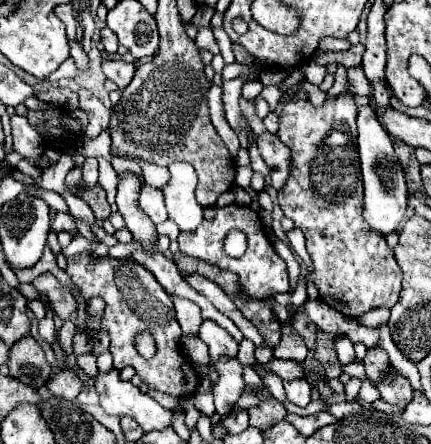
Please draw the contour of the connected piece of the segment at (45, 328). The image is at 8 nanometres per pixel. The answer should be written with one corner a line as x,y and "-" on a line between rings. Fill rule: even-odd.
44,318
39,320
38,322
38,331
40,336
42,338
45,338
45,340
49,344
53,344
55,340
55,326
54,326
54,321
52,319

